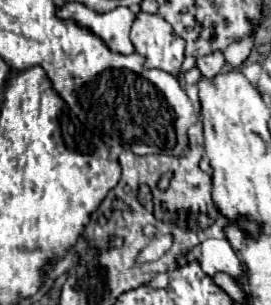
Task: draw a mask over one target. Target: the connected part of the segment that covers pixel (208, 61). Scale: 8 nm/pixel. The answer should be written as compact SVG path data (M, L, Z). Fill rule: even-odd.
M215 50L215 52L207 54L207 56L201 56L197 60L197 68L207 78L213 78L215 74L219 74L223 70L223 66L225 66L225 58L223 58L223 54L219 50Z

